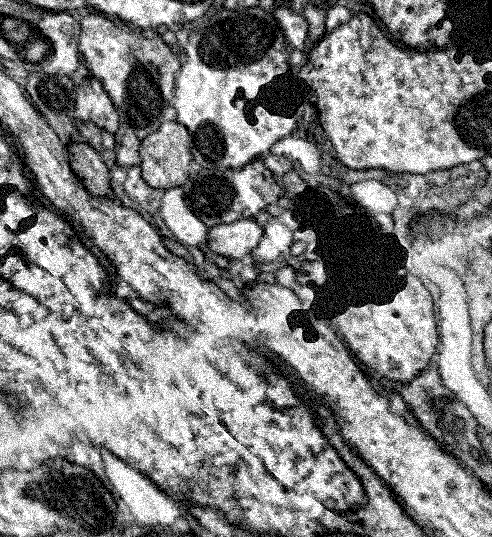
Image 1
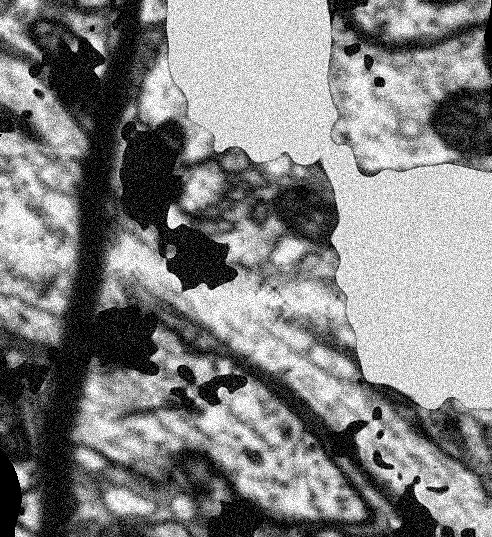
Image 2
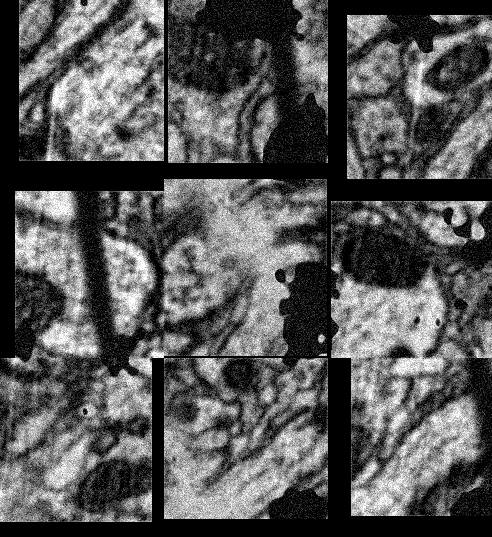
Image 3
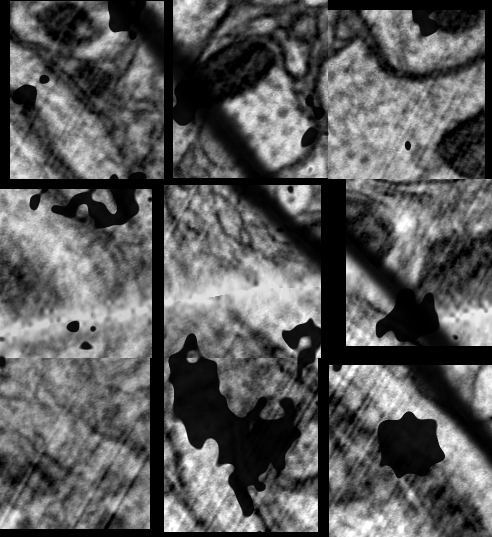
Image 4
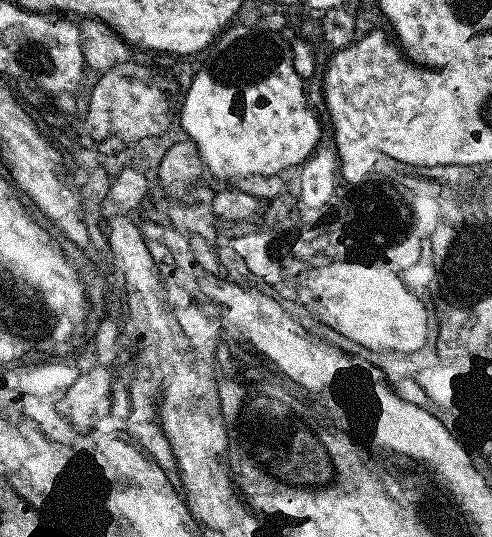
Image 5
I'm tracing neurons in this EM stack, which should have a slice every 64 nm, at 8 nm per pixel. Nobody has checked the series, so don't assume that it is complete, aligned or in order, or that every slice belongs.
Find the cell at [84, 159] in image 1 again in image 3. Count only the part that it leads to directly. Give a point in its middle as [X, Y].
[33, 22]

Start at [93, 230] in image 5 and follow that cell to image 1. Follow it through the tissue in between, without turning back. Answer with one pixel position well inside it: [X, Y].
[89, 134]

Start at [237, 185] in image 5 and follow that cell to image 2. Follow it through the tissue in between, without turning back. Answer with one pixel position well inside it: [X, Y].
[232, 163]

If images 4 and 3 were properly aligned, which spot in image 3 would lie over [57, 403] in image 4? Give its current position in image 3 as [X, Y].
[92, 417]

